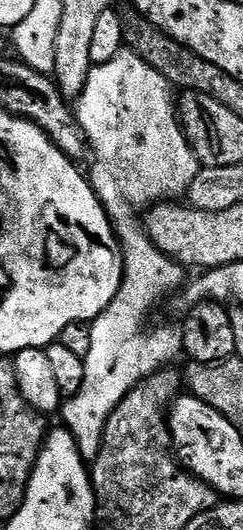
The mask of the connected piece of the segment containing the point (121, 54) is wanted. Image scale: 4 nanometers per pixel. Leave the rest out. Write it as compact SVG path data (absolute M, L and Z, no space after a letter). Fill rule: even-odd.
M126 49L119 51L117 57L113 57L113 61L105 61L104 63L97 63L92 66L89 77L83 86L83 92L79 94L77 100L77 118L81 129L87 134L87 142L90 150L93 152L93 159L95 155L96 163L92 165L91 171L89 170L89 178L91 180L91 187L97 193L97 197L101 201L103 208L107 210L107 216L111 218L111 226L115 228L115 237L119 240L119 250L123 253L123 280L117 289L117 295L113 297L113 301L100 315L91 320L89 326L91 328L91 340L89 341L89 353L87 358L83 360L85 365L85 381L81 385L81 389L73 397L68 398L61 407L62 426L67 428L67 431L77 441L77 449L83 455L84 460L93 461L97 457L97 453L103 444L103 430L113 409L117 409L117 405L121 405L121 401L129 394L129 392L138 387L143 380L149 378L154 371L164 368L170 359L180 358L183 355L183 337L178 330L175 331L171 327L159 327L156 331L147 331L147 318L151 315L151 310L166 297L170 291L175 291L184 282L183 274L184 268L176 263L165 253L161 253L161 249L157 249L157 245L153 245L153 241L147 235L144 224L141 222L141 212L148 208L150 205L161 203L164 201L175 201L180 197L186 196L187 187L193 181L193 177L197 177L200 165L197 157L193 153L193 149L188 145L187 139L183 135L183 128L177 118L177 103L173 98L173 88L167 82L165 77L161 77L161 73L157 73L157 69L153 69L149 65L145 65L145 61L141 61L141 57L137 57L131 51Z

